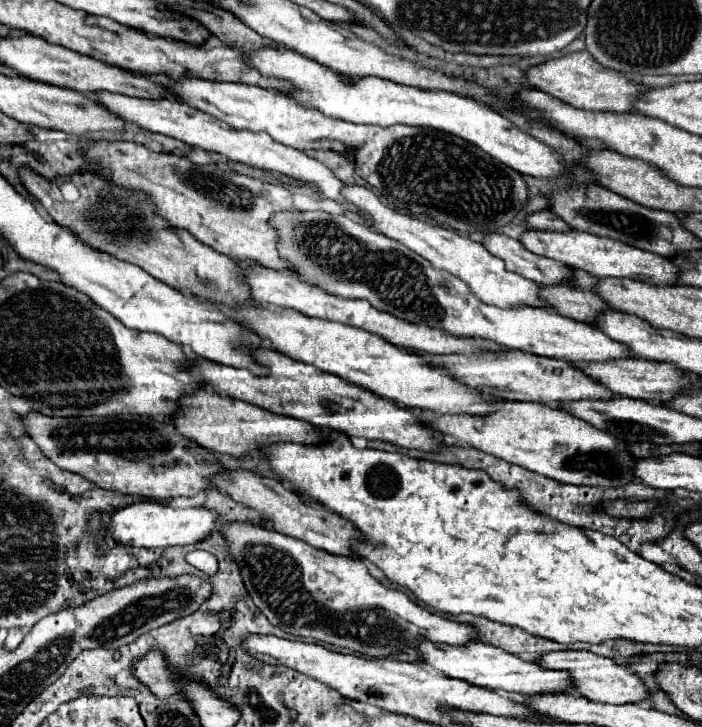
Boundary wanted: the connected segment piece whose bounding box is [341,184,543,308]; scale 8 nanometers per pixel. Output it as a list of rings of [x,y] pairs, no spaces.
[[[343,184],[341,188],[341,196],[345,198],[347,204],[355,206],[357,210],[365,212],[369,216],[369,224],[393,238],[403,242],[407,248],[411,248],[413,252],[417,252],[419,256],[423,256],[435,270],[445,270],[457,278],[461,278],[469,290],[483,302],[487,304],[495,304],[501,308],[509,308],[509,306],[543,306],[543,300],[539,298],[539,286],[533,284],[533,280],[527,280],[519,274],[513,274],[505,268],[505,262],[497,256],[493,256],[489,250],[483,248],[483,244],[469,240],[463,234],[457,234],[455,230],[443,228],[439,224],[431,224],[423,218],[411,216],[411,214],[403,214],[399,210],[393,210],[389,206],[385,206],[375,194],[373,190],[359,186],[359,184]]]

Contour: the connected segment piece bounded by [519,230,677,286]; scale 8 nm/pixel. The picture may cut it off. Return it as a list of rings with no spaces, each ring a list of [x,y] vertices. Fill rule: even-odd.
[[[527,230],[519,236],[519,242],[527,250],[531,250],[539,256],[553,258],[553,260],[567,264],[571,268],[581,268],[581,270],[585,270],[585,272],[589,272],[591,276],[597,276],[597,278],[605,278],[605,276],[635,278],[635,280],[643,280],[643,282],[649,282],[649,284],[667,286],[667,284],[675,284],[675,276],[677,276],[677,268],[667,258],[645,252],[641,248],[633,248],[633,246],[617,242],[613,238],[603,238],[603,236],[595,236],[595,234],[587,234],[587,232],[577,232],[577,230],[567,230],[567,232]]]

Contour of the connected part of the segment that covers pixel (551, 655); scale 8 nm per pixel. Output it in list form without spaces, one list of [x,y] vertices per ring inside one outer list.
[[[559,650],[559,652],[547,652],[541,658],[535,660],[541,668],[551,670],[563,670],[571,676],[571,686],[577,690],[583,698],[593,702],[609,702],[609,704],[627,704],[627,702],[641,702],[647,698],[647,688],[637,678],[637,674],[629,672],[625,666],[597,656],[587,650]]]

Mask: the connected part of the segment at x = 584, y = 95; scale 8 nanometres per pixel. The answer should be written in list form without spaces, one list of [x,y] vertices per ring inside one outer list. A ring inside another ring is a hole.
[[[587,50],[583,52],[571,52],[553,60],[547,60],[543,64],[531,66],[525,72],[525,78],[531,86],[537,90],[543,90],[567,104],[573,104],[575,108],[585,110],[607,110],[607,112],[633,112],[633,100],[645,90],[643,86],[637,86],[635,82],[625,80],[619,72],[613,72],[611,68],[605,68],[589,56]]]

